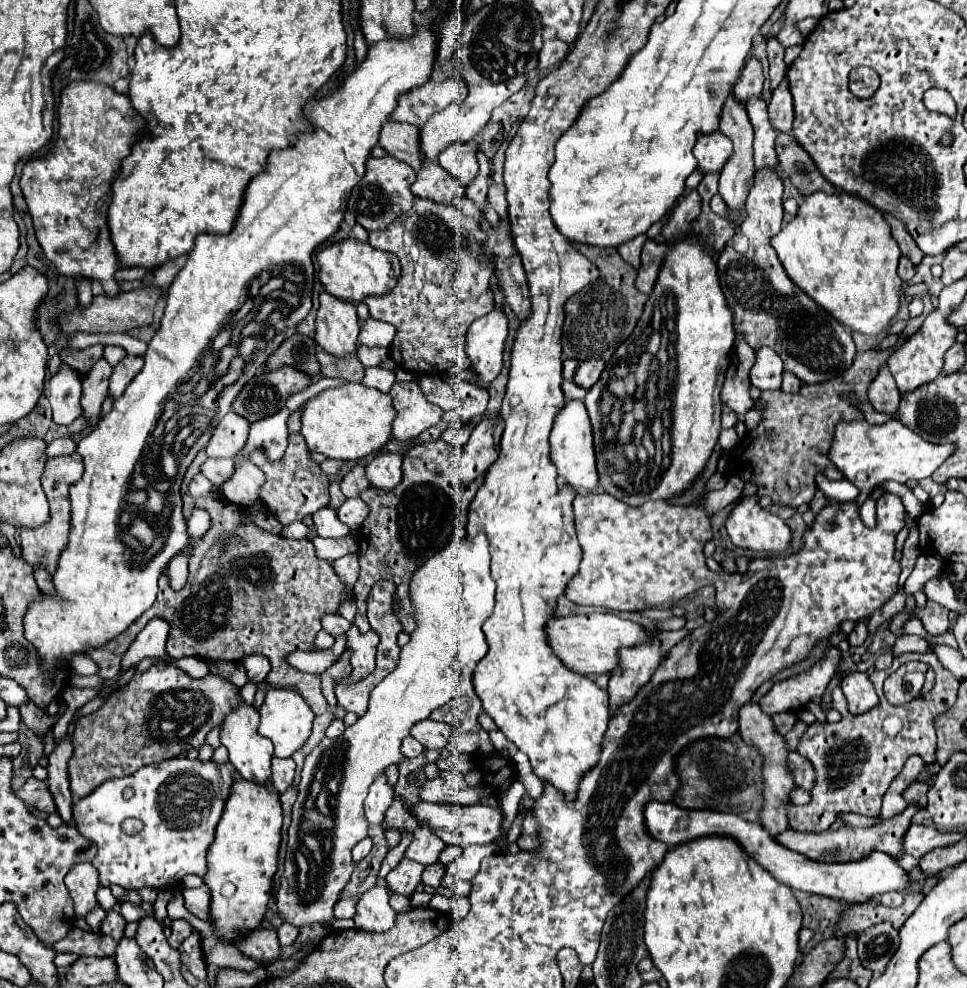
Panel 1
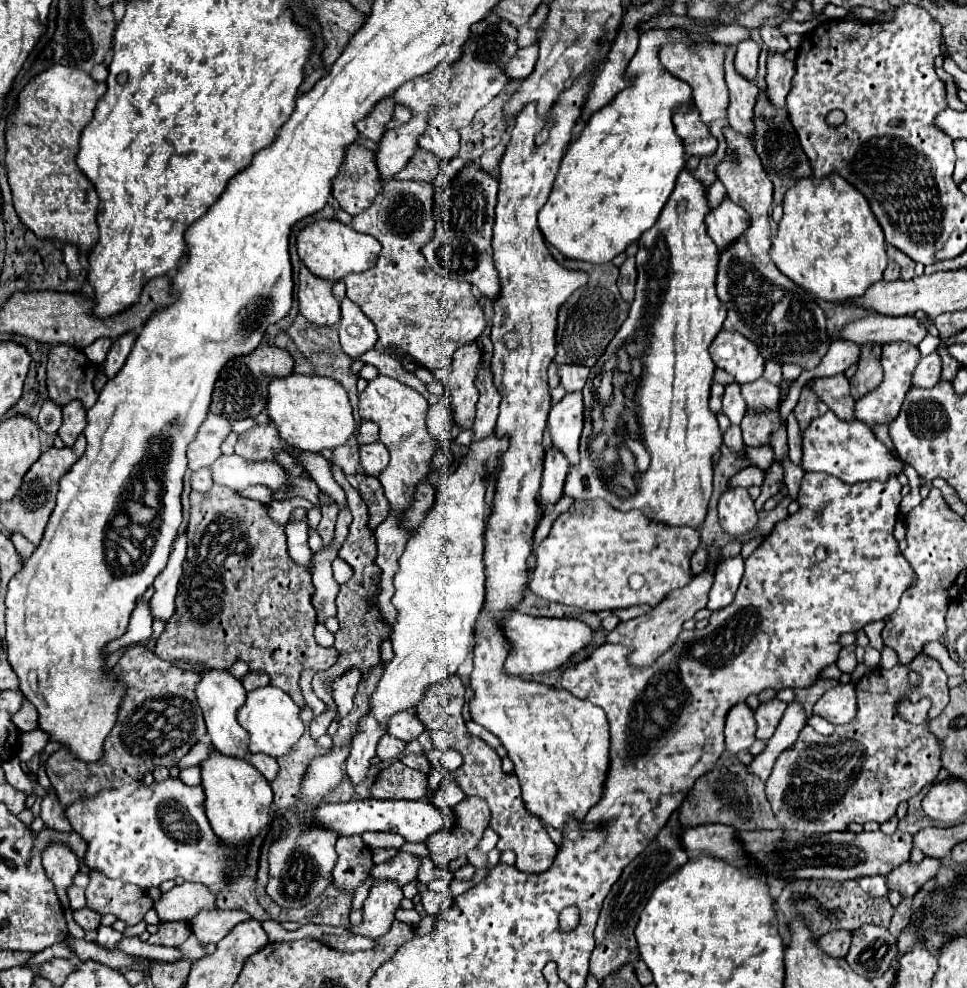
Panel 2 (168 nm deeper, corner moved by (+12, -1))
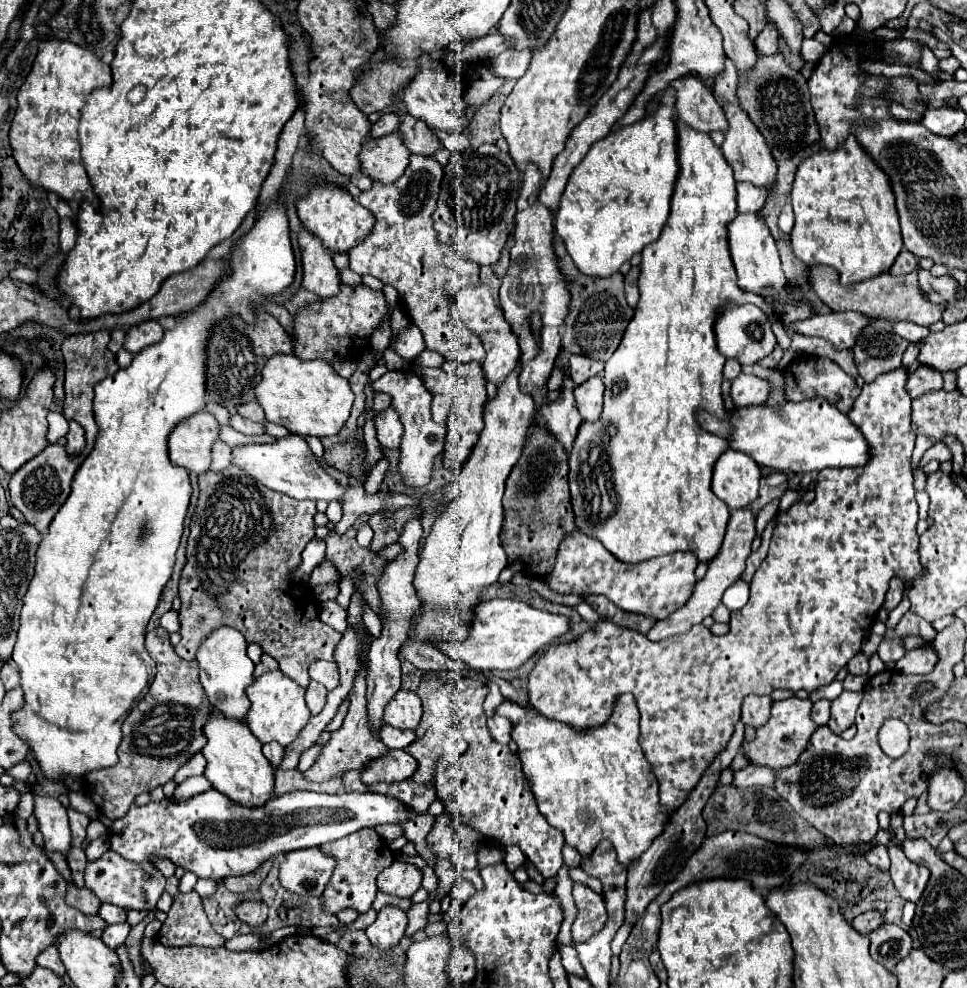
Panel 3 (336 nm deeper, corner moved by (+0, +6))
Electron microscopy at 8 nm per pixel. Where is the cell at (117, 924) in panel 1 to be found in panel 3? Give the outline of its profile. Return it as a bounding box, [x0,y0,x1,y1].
[65,884,101,914]

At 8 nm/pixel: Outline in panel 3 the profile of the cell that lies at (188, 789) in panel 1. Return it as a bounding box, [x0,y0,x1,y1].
[109,790,413,880]

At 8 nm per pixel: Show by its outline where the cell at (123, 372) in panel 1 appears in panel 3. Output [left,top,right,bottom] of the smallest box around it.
[125,320,165,354]

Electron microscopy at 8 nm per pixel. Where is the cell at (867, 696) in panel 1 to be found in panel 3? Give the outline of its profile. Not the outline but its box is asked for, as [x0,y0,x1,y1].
[827,692,861,734]

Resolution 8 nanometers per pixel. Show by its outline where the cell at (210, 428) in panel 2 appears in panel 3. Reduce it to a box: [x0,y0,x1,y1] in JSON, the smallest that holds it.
[167,410,219,474]

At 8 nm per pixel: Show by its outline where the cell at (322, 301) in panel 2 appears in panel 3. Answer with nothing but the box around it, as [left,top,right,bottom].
[299,230,339,298]

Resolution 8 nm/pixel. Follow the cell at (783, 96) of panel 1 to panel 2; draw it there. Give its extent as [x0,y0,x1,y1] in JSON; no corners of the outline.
[765,53,795,109]

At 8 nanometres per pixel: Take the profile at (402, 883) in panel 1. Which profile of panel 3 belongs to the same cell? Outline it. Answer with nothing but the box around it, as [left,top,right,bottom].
[365,906,407,952]

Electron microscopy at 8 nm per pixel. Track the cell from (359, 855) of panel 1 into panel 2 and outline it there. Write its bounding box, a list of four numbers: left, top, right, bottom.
[333,837,373,891]

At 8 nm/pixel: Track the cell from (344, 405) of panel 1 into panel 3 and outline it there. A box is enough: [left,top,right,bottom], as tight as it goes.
[255,354,353,436]

